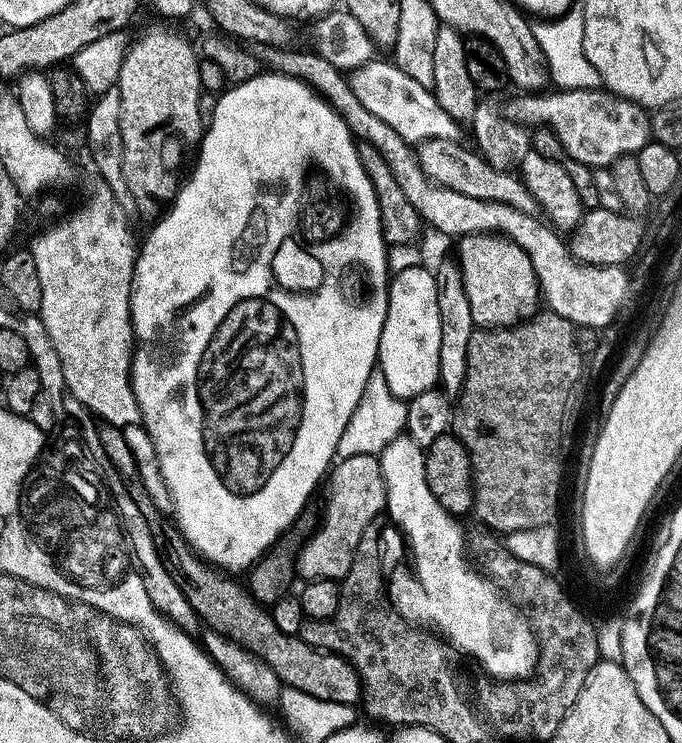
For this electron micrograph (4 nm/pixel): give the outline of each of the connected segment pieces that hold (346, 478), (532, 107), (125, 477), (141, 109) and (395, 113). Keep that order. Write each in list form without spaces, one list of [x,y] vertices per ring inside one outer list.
[[[375,456],[341,459],[331,469],[331,480],[332,489],[328,492],[328,509],[324,512],[324,525],[320,524],[312,532],[309,544],[298,552],[296,570],[299,579],[304,582],[343,582],[358,558],[364,535],[373,531],[372,523],[380,515],[383,517],[388,507],[388,487],[384,481],[384,471]]]
[[[561,91],[558,96],[528,94],[520,98],[524,100],[510,105],[506,112],[522,125],[551,128],[575,160],[593,170],[600,170],[621,156],[636,156],[653,139],[654,128],[652,132],[649,113],[645,109],[607,91],[596,91]]]
[[[104,426],[101,427],[100,437],[111,464],[117,470],[122,484],[126,486],[127,493],[149,523],[150,534],[157,550],[171,569],[174,582],[184,591],[199,619],[205,625],[208,623],[207,627],[211,631],[222,634],[230,642],[246,649],[251,656],[256,656],[268,664],[270,670],[278,674],[281,685],[302,691],[303,694],[322,702],[359,705],[363,699],[363,684],[356,667],[349,660],[343,660],[332,652],[311,648],[300,636],[287,636],[285,632],[278,630],[271,611],[255,601],[245,587],[239,588],[232,581],[235,579],[227,578],[215,567],[201,560],[188,544],[188,539],[181,534],[179,527],[173,526],[166,513],[154,506],[154,498],[150,498],[150,493],[146,491],[146,482],[142,482],[142,474],[138,474],[138,462],[134,462],[130,442],[126,442],[124,437],[124,429]]]
[[[148,32],[137,44],[135,41],[129,47],[127,56],[122,62],[118,87],[121,90],[124,184],[128,187],[137,210],[144,216],[159,217],[175,200],[176,193],[182,187],[180,167],[184,164],[184,155],[187,154],[188,147],[192,143],[195,145],[206,131],[198,116],[202,87],[200,87],[201,57],[198,52],[197,56],[191,42],[176,32]]]
[[[373,60],[353,71],[351,86],[358,100],[370,113],[390,126],[396,134],[411,146],[439,142],[456,144],[460,141],[461,125],[450,118],[436,100],[431,89],[426,89],[408,77],[395,63]]]

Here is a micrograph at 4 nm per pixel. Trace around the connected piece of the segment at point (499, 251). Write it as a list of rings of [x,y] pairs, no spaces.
[[[496,234],[466,236],[459,241],[460,260],[458,267],[464,276],[466,297],[477,329],[515,328],[517,324],[532,319],[542,308],[538,278],[530,258],[516,244]]]

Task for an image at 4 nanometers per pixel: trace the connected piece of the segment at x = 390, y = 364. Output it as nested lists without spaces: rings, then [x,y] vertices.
[[[427,267],[399,273],[388,290],[386,326],[380,339],[378,371],[386,378],[393,395],[411,402],[433,391],[440,383],[439,358],[442,347],[442,319],[439,318],[438,286]]]

